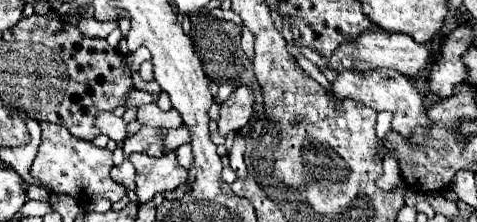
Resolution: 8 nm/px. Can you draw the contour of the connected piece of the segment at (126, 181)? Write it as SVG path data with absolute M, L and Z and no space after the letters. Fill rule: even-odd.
M124 159L122 165L112 167L112 179L114 179L116 183L124 185L126 189L134 191L134 189L136 189L136 183L134 183L134 179L136 179L136 169L134 169L134 165L132 165L128 159Z

